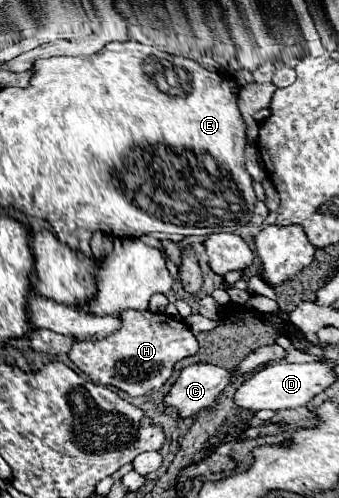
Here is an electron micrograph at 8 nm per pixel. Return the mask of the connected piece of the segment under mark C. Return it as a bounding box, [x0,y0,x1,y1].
[163,362,229,418]

